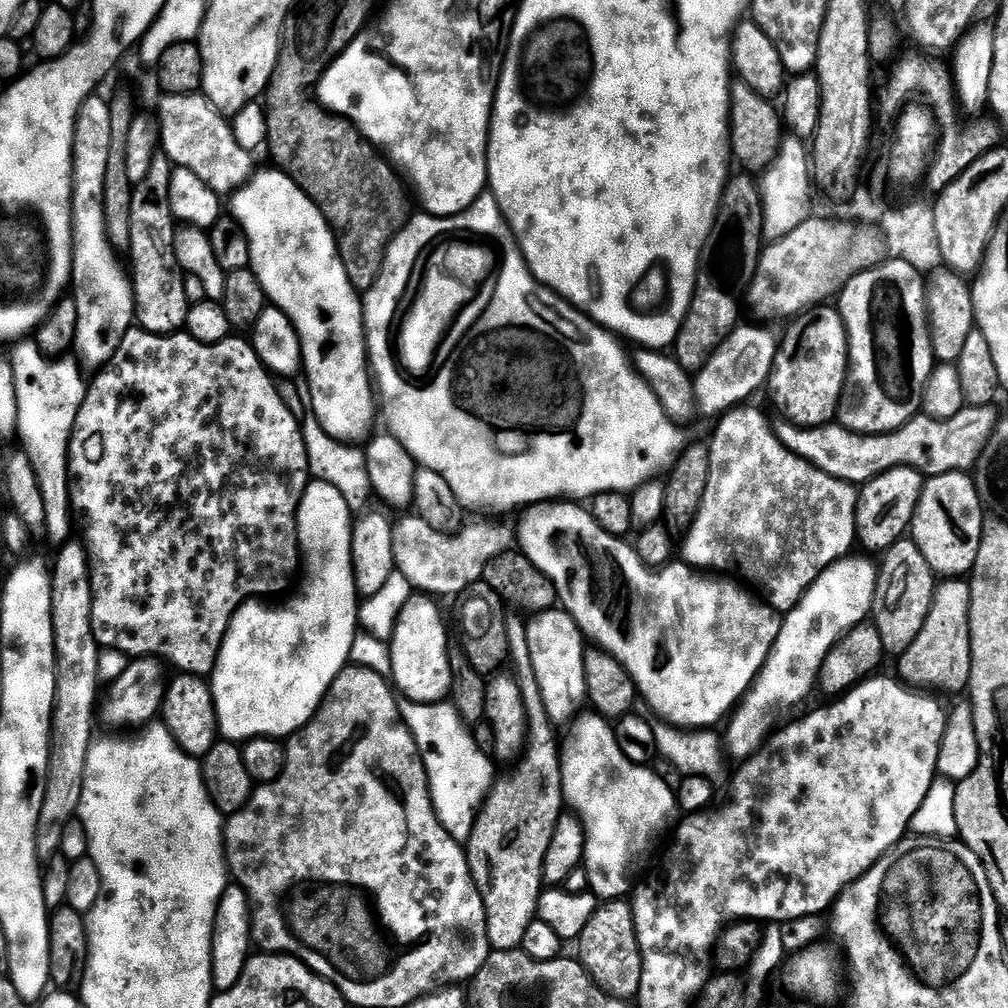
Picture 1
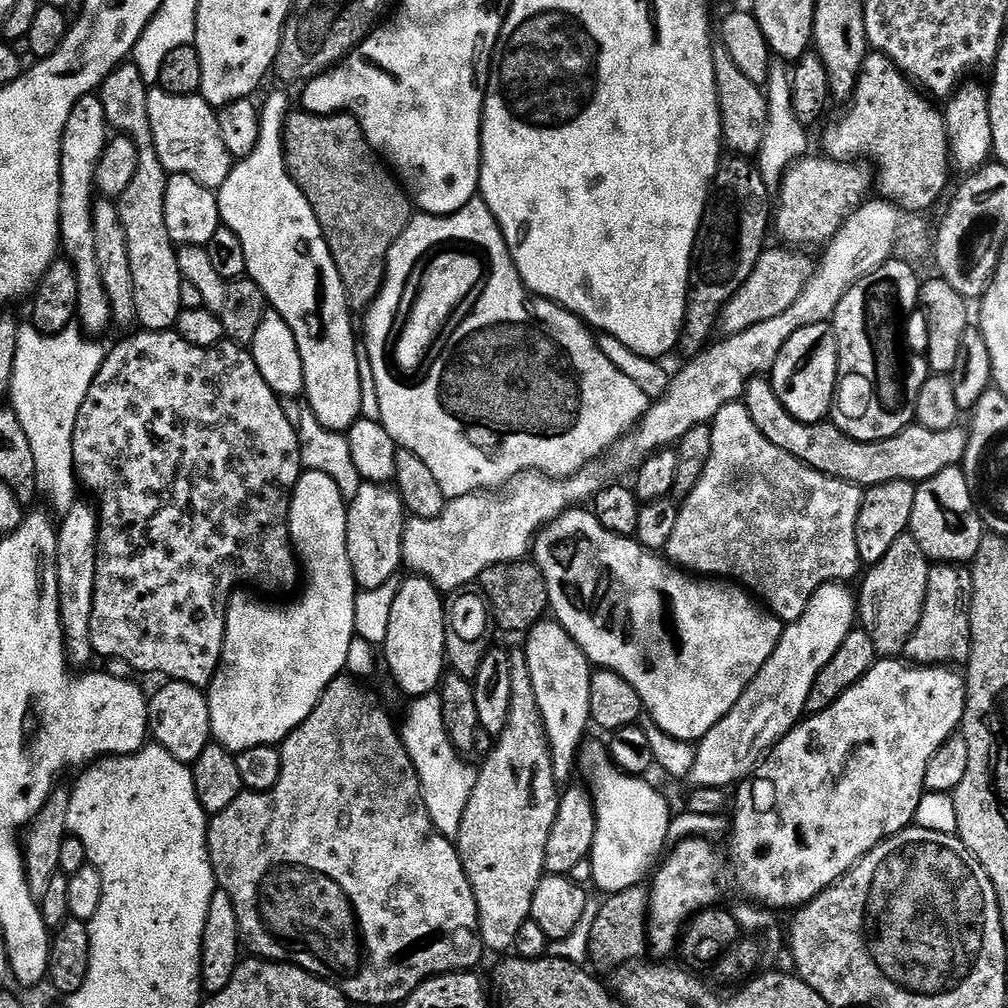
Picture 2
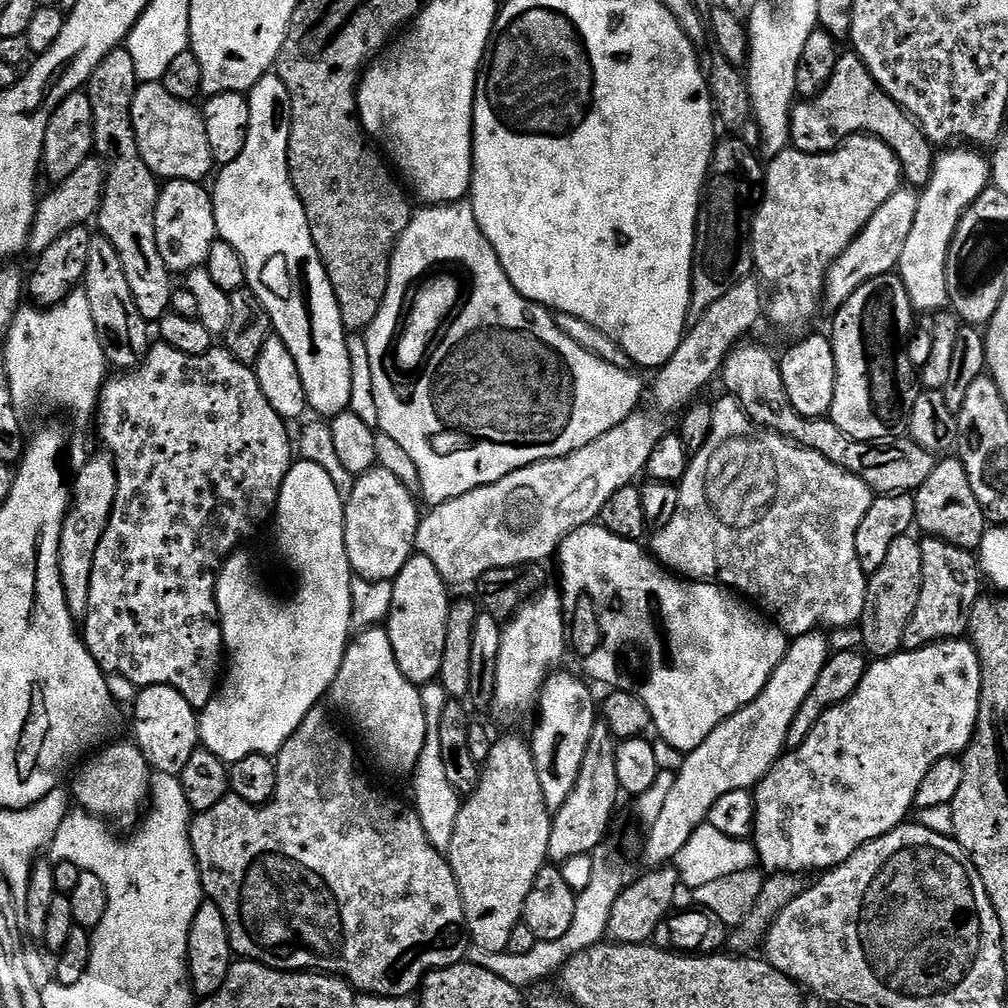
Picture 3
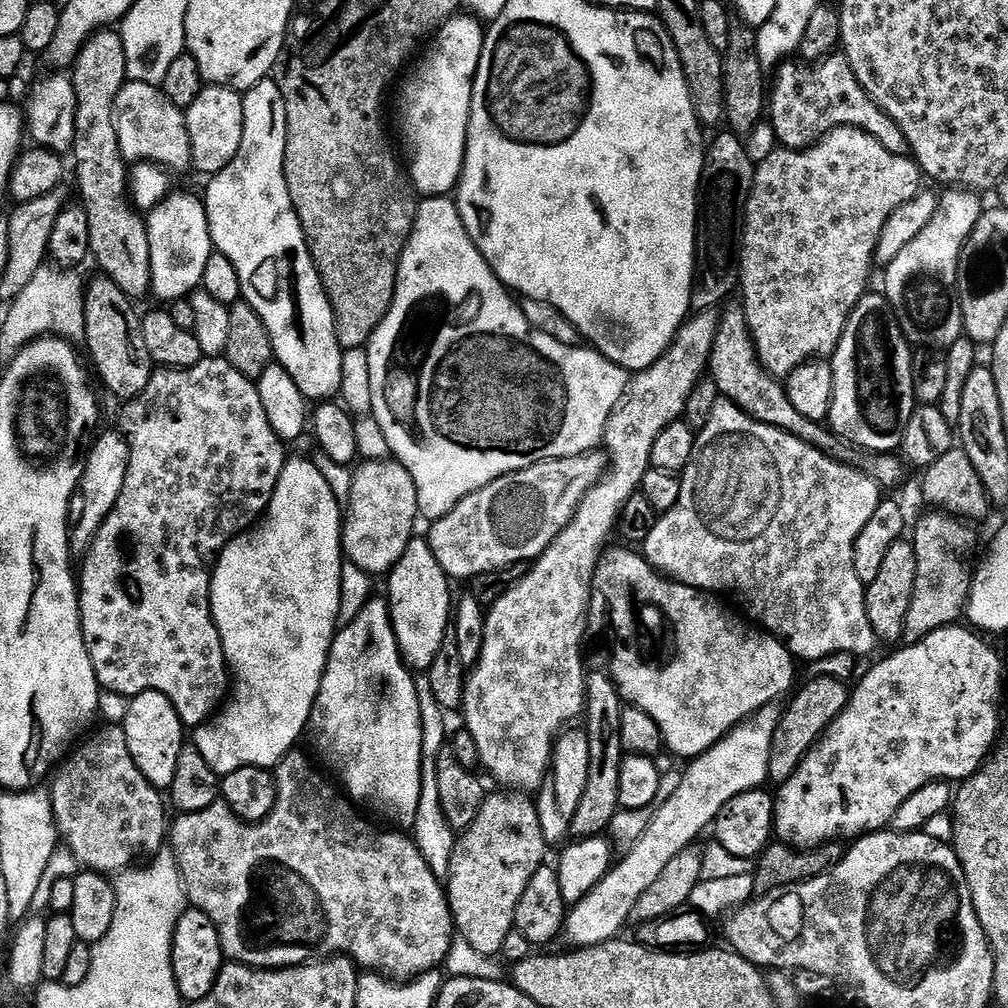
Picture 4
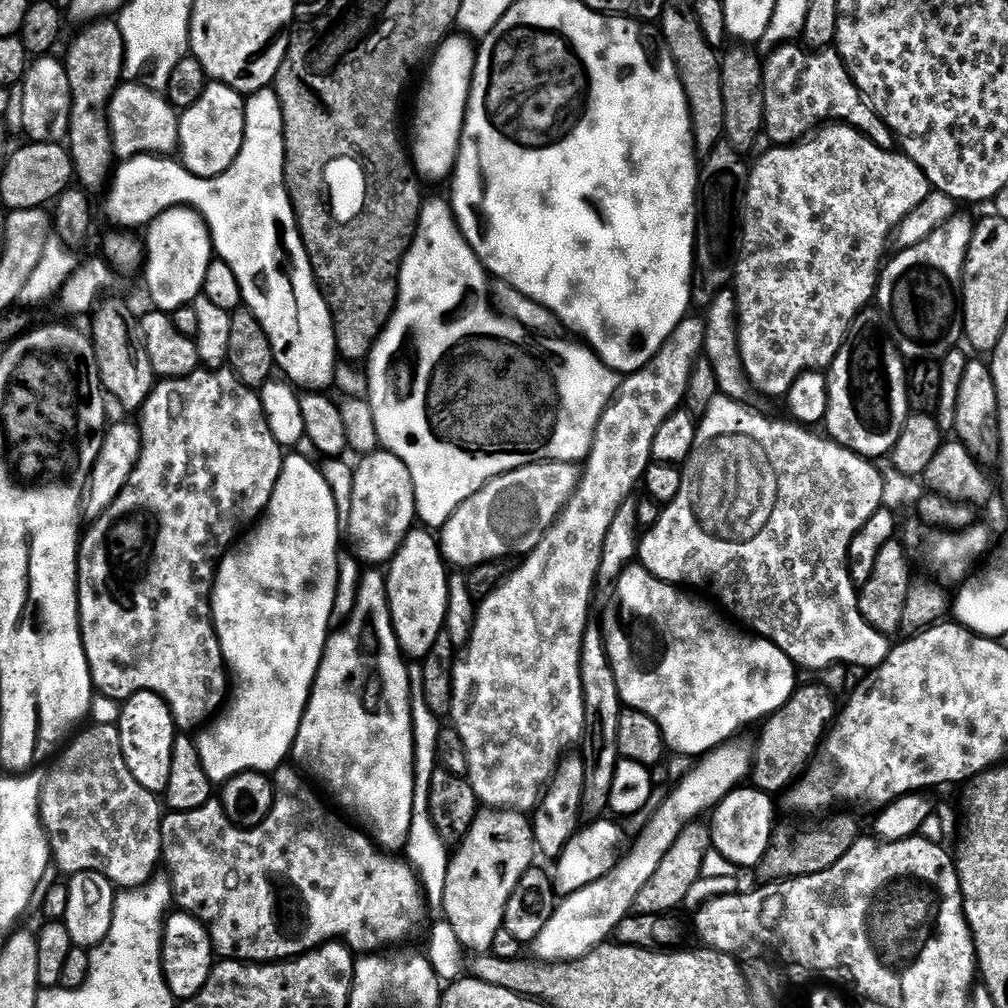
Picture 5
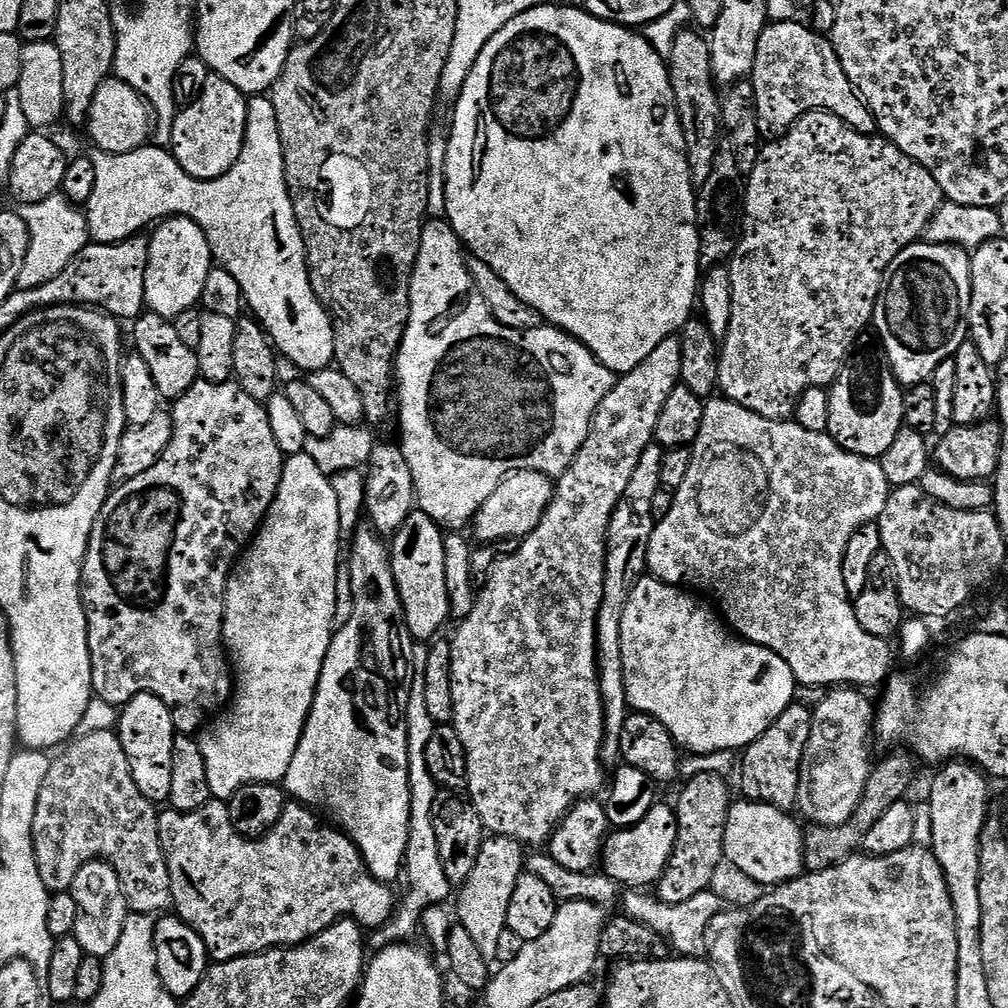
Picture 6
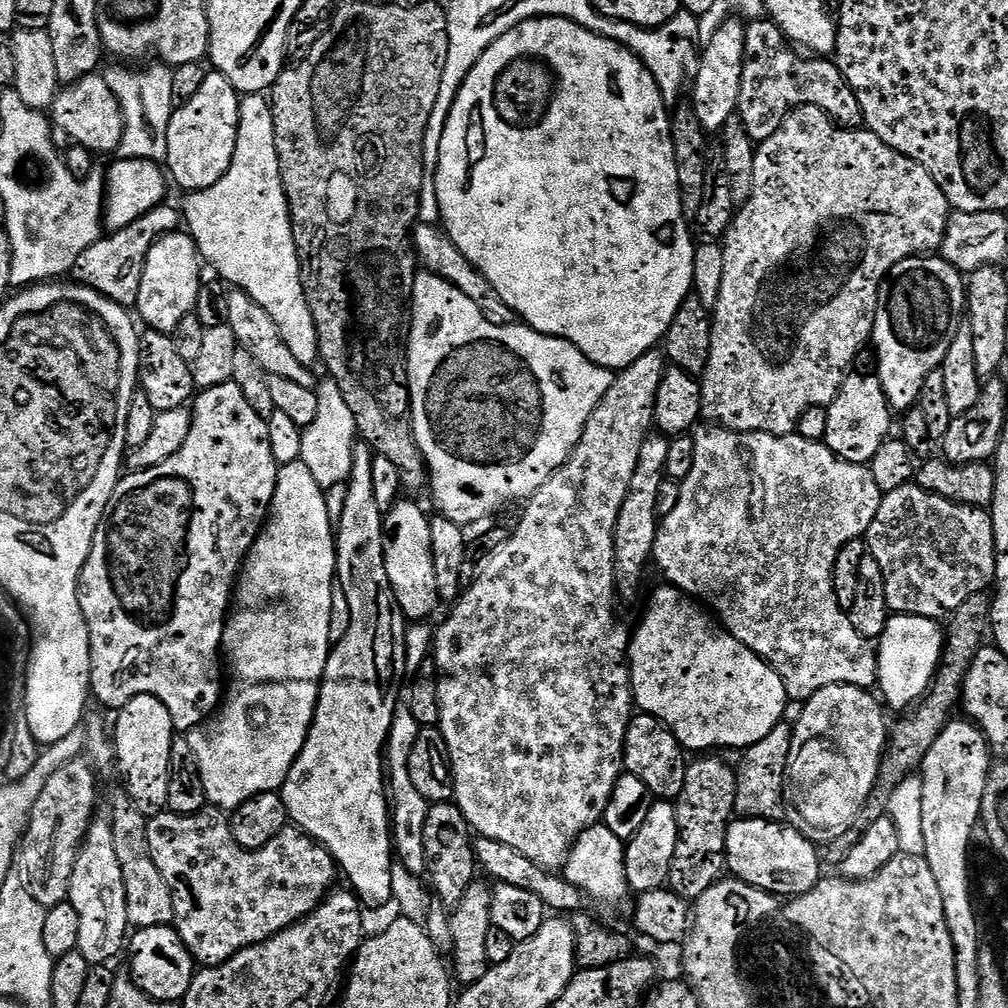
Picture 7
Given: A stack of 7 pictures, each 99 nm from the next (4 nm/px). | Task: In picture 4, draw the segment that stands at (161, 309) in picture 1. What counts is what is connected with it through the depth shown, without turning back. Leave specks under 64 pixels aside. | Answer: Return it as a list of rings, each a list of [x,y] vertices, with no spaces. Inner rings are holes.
[[[101,30],[84,44],[84,48],[76,56],[76,62],[70,72],[74,86],[74,94],[78,98],[78,114],[76,115],[76,146],[74,157],[80,165],[76,168],[76,184],[80,187],[82,207],[89,216],[91,259],[100,263],[99,271],[107,276],[133,302],[151,293],[151,254],[150,238],[145,217],[134,207],[130,199],[130,168],[124,159],[118,130],[116,129],[116,99],[125,84],[129,83],[128,63],[126,62],[126,46],[122,42],[119,31]]]

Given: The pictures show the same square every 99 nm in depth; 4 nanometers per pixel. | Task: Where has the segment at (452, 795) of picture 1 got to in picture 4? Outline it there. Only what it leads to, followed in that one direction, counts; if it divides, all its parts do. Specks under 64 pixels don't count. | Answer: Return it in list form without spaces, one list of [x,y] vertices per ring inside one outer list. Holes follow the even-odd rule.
[[[426,674],[415,677],[416,693],[418,694],[420,717],[423,719],[423,788],[420,791],[418,814],[412,825],[414,843],[420,848],[420,853],[426,858],[427,864],[438,878],[445,877],[448,872],[450,858],[455,848],[456,834],[449,826],[448,820],[442,812],[441,799],[438,793],[437,756],[444,748],[444,734],[446,728],[444,719],[446,714],[438,706],[437,699]]]

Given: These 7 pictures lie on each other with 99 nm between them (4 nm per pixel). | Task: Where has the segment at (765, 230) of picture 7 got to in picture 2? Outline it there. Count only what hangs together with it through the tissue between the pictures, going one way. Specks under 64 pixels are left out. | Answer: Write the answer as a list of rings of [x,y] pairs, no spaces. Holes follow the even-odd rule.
[[[805,158],[797,160],[792,169],[785,174],[784,181],[778,189],[780,202],[774,208],[774,232],[781,236],[783,243],[788,246],[804,246],[800,244],[827,245],[840,233],[840,228],[852,217],[852,213],[859,211],[869,199],[874,188],[874,176],[871,171],[867,172],[860,164],[853,162],[836,161],[827,158],[812,160]]]

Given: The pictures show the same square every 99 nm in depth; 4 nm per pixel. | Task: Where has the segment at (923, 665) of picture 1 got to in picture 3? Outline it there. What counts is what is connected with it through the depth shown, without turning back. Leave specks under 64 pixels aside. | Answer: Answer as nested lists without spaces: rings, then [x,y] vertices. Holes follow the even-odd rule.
[[[925,535],[920,540],[922,550],[922,594],[914,606],[914,618],[906,626],[904,648],[924,648],[937,640],[954,640],[968,631],[972,607],[982,595],[982,573],[975,551],[960,548],[941,536]]]

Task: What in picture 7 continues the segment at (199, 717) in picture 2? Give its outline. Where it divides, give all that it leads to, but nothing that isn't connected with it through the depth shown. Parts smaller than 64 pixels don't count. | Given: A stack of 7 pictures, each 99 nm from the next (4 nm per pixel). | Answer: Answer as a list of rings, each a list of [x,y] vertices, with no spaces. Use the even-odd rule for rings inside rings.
[[[136,696],[127,706],[119,709],[114,728],[115,763],[120,764],[124,784],[128,787],[127,799],[143,816],[149,818],[165,811],[170,794],[170,746],[174,729],[170,710],[158,698]]]

